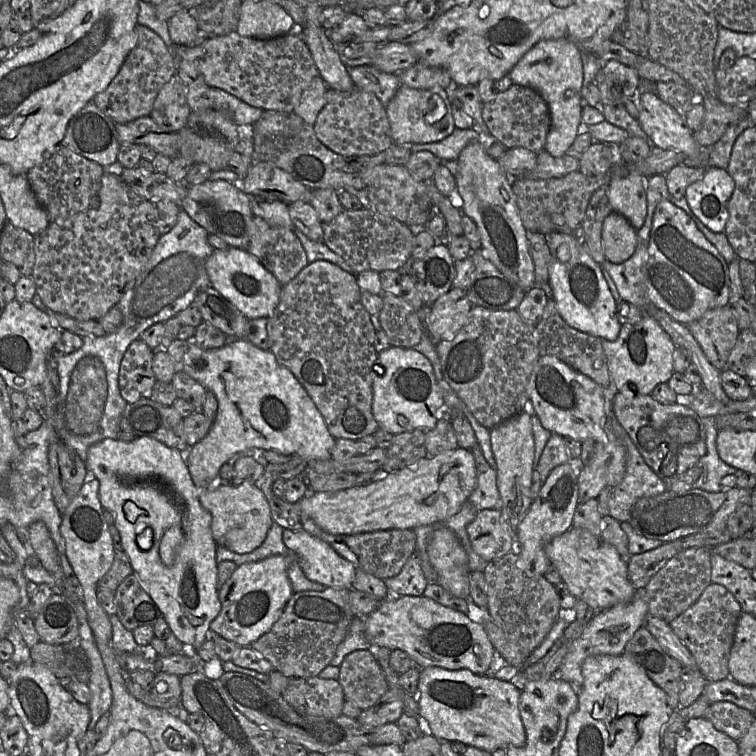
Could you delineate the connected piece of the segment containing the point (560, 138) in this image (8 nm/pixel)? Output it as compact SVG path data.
M568 39L541 40L508 74L513 84L535 89L547 102L551 126L544 151L553 157L565 155L578 135L582 108L587 105L582 97L583 69L579 47Z

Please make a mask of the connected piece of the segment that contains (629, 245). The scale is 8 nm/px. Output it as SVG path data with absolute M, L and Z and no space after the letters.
M612 212L603 221L602 243L607 260L620 264L628 260L637 247L637 230L622 214Z

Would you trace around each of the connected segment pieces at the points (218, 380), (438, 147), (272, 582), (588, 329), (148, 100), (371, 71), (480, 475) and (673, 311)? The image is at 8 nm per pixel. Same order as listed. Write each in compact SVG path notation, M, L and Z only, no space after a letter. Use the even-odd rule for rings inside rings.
M229 339L223 347L204 350L190 344L183 356L182 370L214 393L218 408L207 435L185 453L186 464L196 488L205 488L216 476L220 467L233 455L250 448L274 450L305 461L327 460L335 440L328 431L321 413L306 390L292 372L278 363L270 350L263 350L247 339Z
M456 128L448 137L433 143L412 144L412 152L428 151L448 164L454 164L461 151L471 142L480 141L483 138L475 129Z
M283 555L238 566L218 590L221 610L210 623L210 634L216 633L240 647L248 647L268 632L294 593L287 574L288 566L289 560Z
M553 232L546 236L550 252L549 285L553 299L563 320L571 327L602 339L615 341L622 324L617 315L617 303L602 274L602 265L590 255L578 233ZM560 245L567 245L570 259L562 262L557 258Z
M136 25L137 44L127 55L109 86L96 94L92 102L115 123L127 123L148 116L160 89L177 72L177 59L162 38L150 28Z
M373 65L347 67L356 87L373 93L386 108L401 86L399 74L383 72Z
M488 462L478 464L476 486L468 497L478 511L483 509L500 510L500 495L497 488L496 470Z
M664 199L655 208L650 230L647 261L643 269L643 283L648 299L674 320L688 325L710 309L729 305L730 281L728 262L717 248L698 229L686 212Z

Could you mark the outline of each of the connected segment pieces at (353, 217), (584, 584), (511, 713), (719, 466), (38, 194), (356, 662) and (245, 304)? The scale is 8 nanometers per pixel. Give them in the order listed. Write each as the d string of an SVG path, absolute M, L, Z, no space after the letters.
M366 209L343 210L332 221L322 223L323 243L341 256L352 268L354 275L367 270L378 273L399 270L412 257L415 235L400 221Z
M572 526L548 542L545 553L571 594L585 601L594 612L628 603L637 593L629 580L627 563L616 548L586 529Z
M438 667L420 669L414 699L418 705L418 716L427 723L427 730L438 740L459 741L489 753L510 746L523 747L526 733L519 712L520 690L511 682L499 680L491 675L477 675L467 669L445 670Z
M705 417L702 419L706 431L707 452L696 464L701 468L701 475L693 484L693 488L707 492L720 492L721 479L728 474L736 474L737 468L725 463L719 457L716 446L719 430L715 423L715 417Z
M58 145L43 163L31 168L27 174L30 188L49 221L65 219L90 208L91 198L98 195L101 177L105 172L100 164L81 156L71 149Z
M369 650L347 654L339 669L345 699L361 710L375 705L388 690L383 671Z
M228 247L214 250L205 268L211 285L237 307L249 320L270 318L279 304L282 285L260 261L245 249Z

